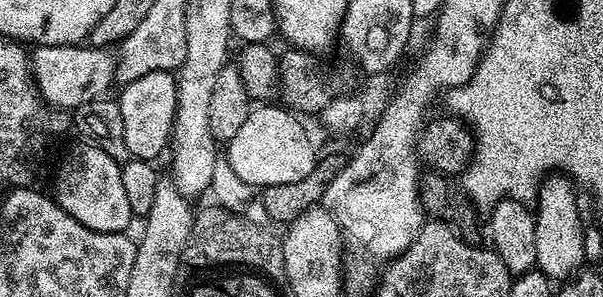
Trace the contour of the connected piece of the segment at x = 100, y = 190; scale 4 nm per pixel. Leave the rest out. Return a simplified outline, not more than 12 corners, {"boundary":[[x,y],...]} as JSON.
{"boundary":[[97,145],[73,147],[54,200],[97,232],[133,221],[120,163]]}

